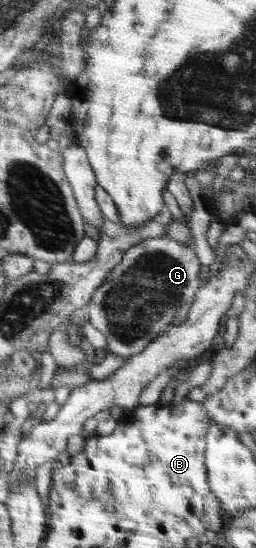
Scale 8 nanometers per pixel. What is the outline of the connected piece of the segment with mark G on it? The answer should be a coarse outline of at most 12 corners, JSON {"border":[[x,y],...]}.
{"border":[[167,236],[125,251],[85,308],[128,358],[192,304],[209,268]]}

